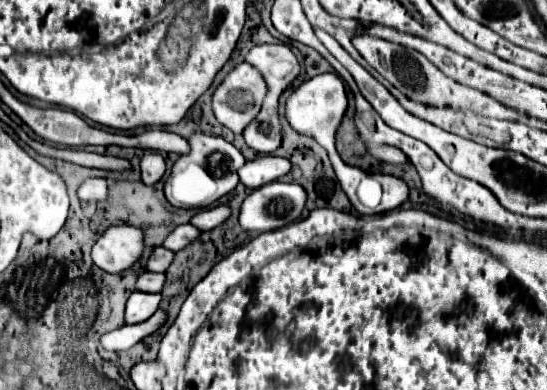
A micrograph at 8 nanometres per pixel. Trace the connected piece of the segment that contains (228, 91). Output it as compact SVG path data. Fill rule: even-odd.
M243 62L239 64L223 84L213 94L213 112L217 120L233 130L235 134L241 134L251 120L261 110L263 96L267 94L267 84L263 80L263 74L253 68L251 64Z

